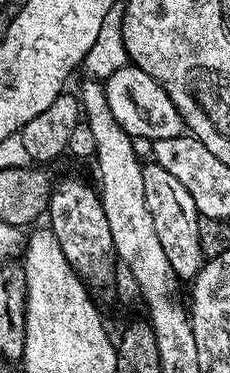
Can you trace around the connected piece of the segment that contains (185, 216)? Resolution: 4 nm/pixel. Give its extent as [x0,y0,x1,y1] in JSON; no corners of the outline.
[143,162,207,281]

